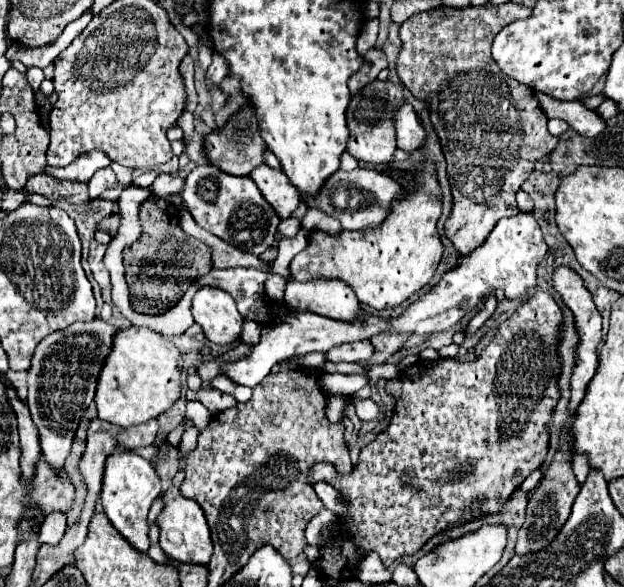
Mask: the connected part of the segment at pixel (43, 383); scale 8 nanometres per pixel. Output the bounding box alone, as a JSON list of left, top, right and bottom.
[27,321,119,467]

